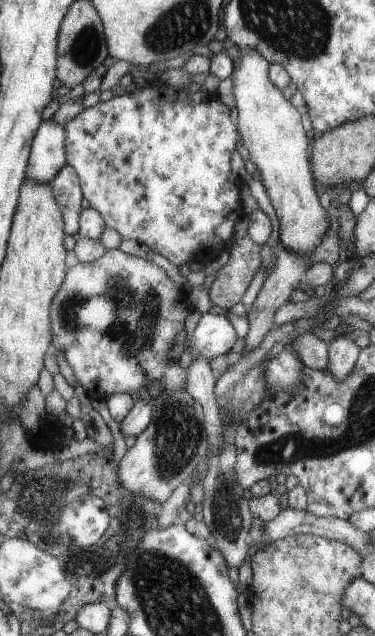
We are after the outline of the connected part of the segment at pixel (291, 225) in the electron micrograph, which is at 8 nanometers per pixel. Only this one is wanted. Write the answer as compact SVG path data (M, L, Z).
M237 47L239 61L233 63L232 82L237 130L249 160L261 174L261 184L279 222L278 242L299 255L311 253L323 239L329 221L319 205L312 171L309 171L309 145L301 127L299 111L281 95L268 79L269 63L257 49Z

